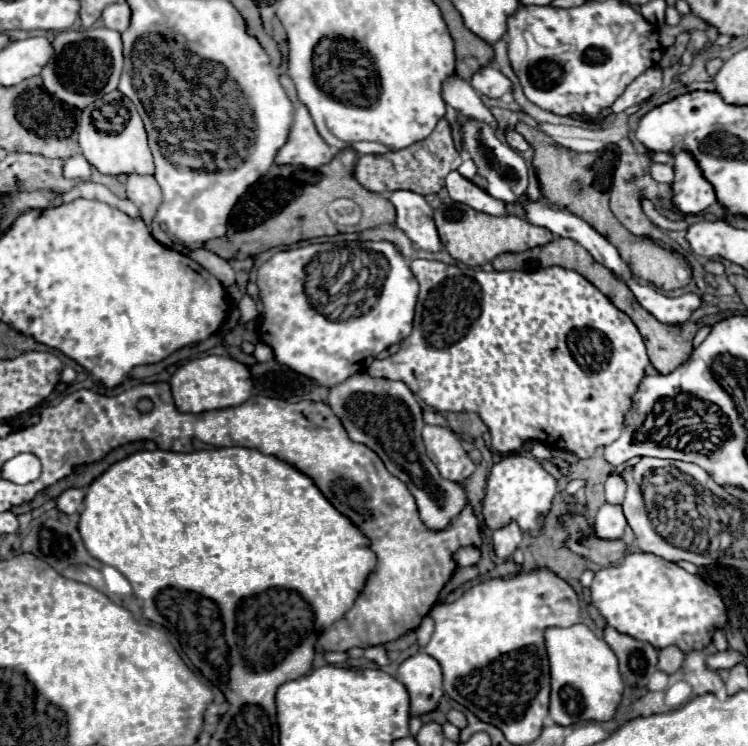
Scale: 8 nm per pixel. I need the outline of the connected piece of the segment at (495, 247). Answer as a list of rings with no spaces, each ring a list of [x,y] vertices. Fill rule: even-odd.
[[[460,204],[436,208],[434,222],[436,222],[438,236],[440,236],[444,250],[454,260],[460,260],[468,266],[482,266],[486,262],[492,262],[498,254],[524,252],[534,246],[544,246],[552,240],[548,230],[544,230],[540,226],[532,226],[530,222],[526,222],[518,216],[490,216],[484,212],[476,212],[464,204],[462,204],[462,216],[460,216]]]

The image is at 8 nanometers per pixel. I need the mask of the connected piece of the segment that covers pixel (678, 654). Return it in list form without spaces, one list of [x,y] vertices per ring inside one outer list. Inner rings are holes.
[[[678,646],[662,648],[660,650],[660,660],[658,660],[658,670],[666,672],[666,674],[674,674],[684,664],[684,658],[686,658],[686,652],[680,650]]]

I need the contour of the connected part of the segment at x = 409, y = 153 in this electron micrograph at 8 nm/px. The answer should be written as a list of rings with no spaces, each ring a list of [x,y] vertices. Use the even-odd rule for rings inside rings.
[[[442,118],[436,126],[436,130],[426,138],[420,140],[404,150],[396,152],[386,152],[380,156],[360,156],[354,168],[356,180],[372,192],[392,192],[392,190],[412,190],[422,196],[426,194],[436,194],[444,186],[444,178],[448,172],[456,170],[462,164],[462,156],[454,146],[452,132],[448,122]]]

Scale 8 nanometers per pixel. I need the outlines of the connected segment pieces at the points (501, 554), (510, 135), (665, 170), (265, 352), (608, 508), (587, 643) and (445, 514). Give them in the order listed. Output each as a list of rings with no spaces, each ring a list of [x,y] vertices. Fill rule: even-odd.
[[[508,524],[508,526],[504,526],[492,534],[494,554],[502,560],[512,558],[514,550],[520,546],[520,542],[522,542],[522,532],[516,524]]]
[[[506,130],[506,142],[508,142],[508,146],[512,146],[518,152],[526,152],[530,148],[528,142],[516,130]]]
[[[652,164],[652,178],[656,182],[664,182],[664,184],[672,184],[674,182],[674,168],[670,164]]]
[[[258,342],[256,344],[256,350],[254,350],[254,358],[258,362],[268,362],[268,360],[274,360],[274,354],[272,354],[272,348],[264,342]]]
[[[604,504],[594,520],[594,532],[598,538],[604,540],[616,540],[622,538],[624,528],[626,528],[626,518],[622,514],[620,506],[612,506],[612,504]]]
[[[584,624],[570,628],[548,628],[544,638],[552,676],[550,718],[560,726],[612,720],[622,702],[624,680],[620,678],[616,654],[610,650],[610,646],[596,638]]]
[[[358,372],[352,378],[344,380],[342,384],[330,388],[328,406],[340,418],[348,436],[354,442],[364,444],[372,452],[376,452],[384,462],[386,470],[408,486],[410,494],[416,500],[418,514],[424,526],[436,532],[448,530],[454,518],[464,510],[466,494],[462,486],[442,478],[432,460],[426,456],[420,436],[424,428],[422,408],[416,402],[410,388],[404,382],[370,378],[366,372]]]

